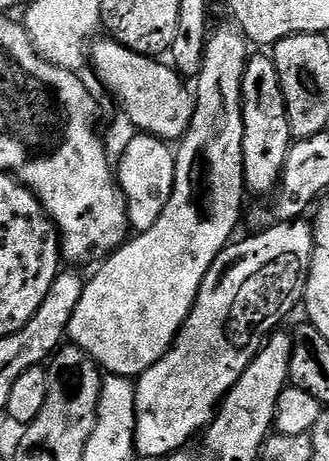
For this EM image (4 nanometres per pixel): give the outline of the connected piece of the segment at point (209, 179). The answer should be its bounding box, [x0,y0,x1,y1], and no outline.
[67,29,249,380]

